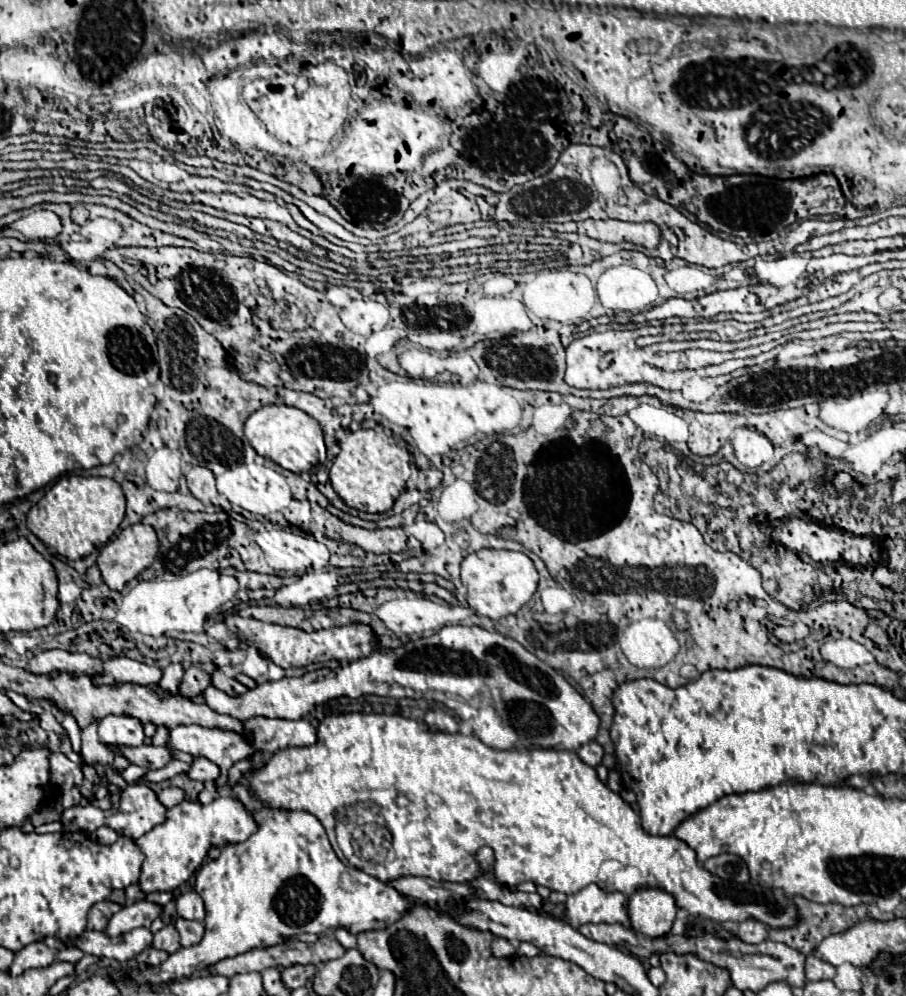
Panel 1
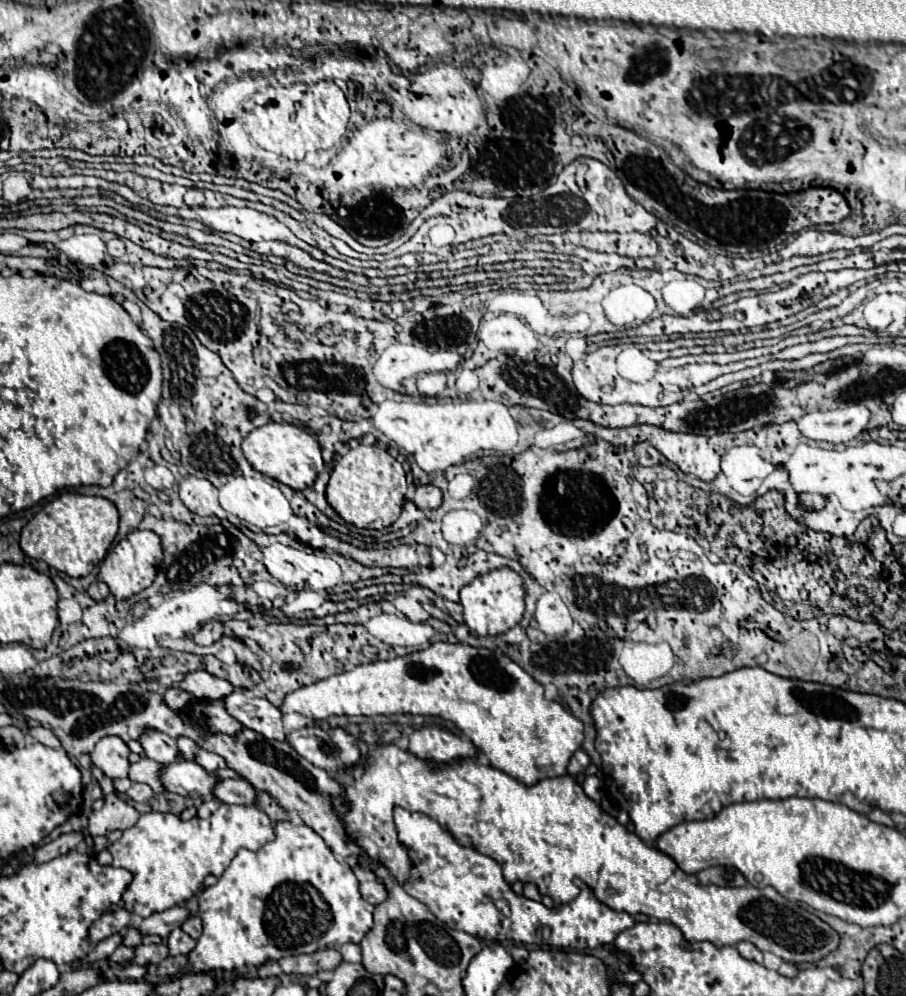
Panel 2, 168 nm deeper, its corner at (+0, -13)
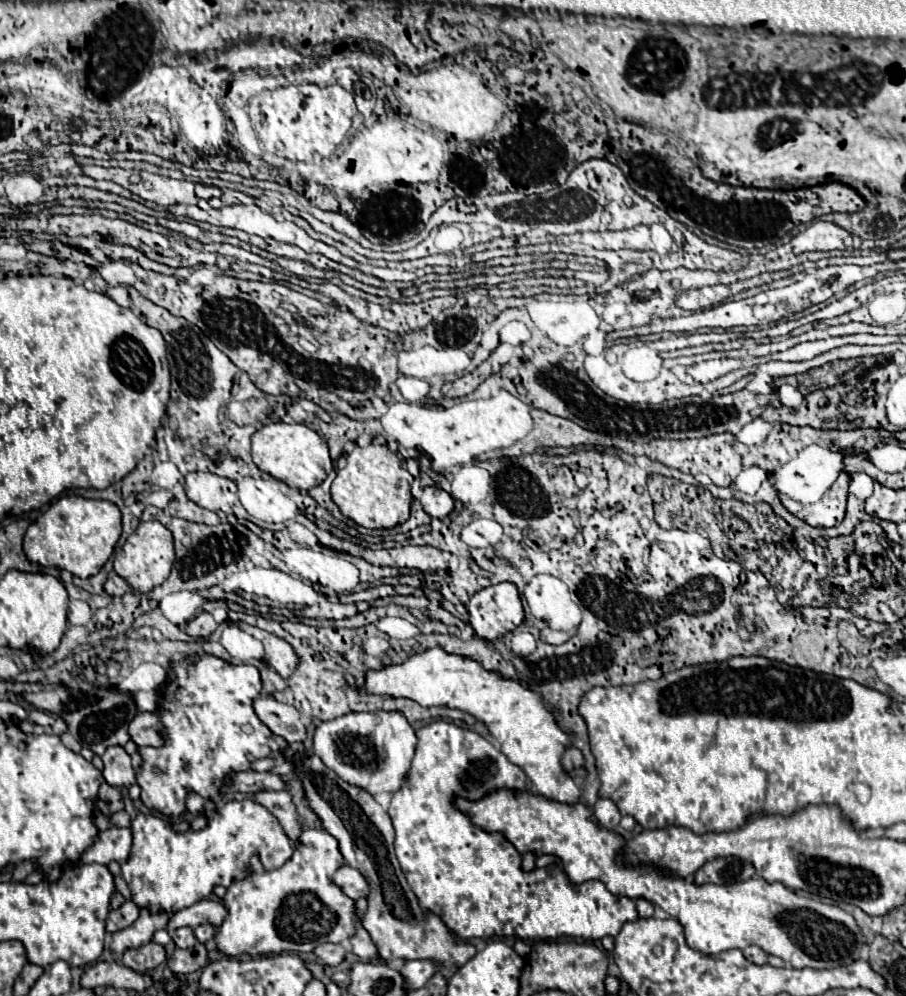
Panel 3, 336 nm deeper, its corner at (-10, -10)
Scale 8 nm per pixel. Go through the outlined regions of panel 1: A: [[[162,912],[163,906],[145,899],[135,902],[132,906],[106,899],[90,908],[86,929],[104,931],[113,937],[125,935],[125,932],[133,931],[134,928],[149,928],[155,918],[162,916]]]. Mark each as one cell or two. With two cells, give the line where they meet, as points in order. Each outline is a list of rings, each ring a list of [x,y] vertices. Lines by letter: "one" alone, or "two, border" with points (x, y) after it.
A: two, border (124, 906), (110, 918), (104, 930)

